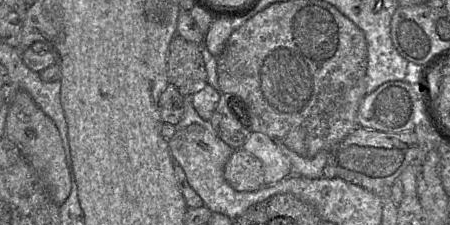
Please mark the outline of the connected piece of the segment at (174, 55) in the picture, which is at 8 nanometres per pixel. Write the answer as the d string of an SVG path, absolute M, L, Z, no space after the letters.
M175 35L167 52L167 77L181 95L191 97L207 83L202 44Z

